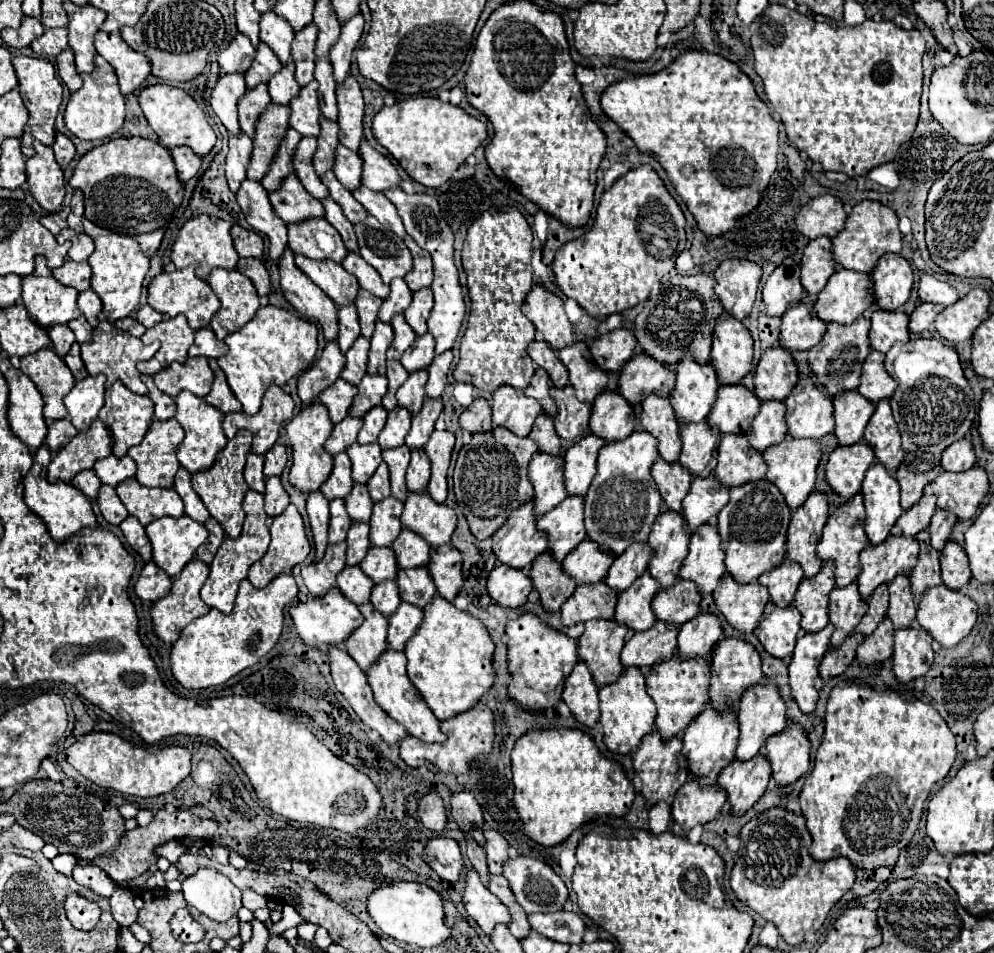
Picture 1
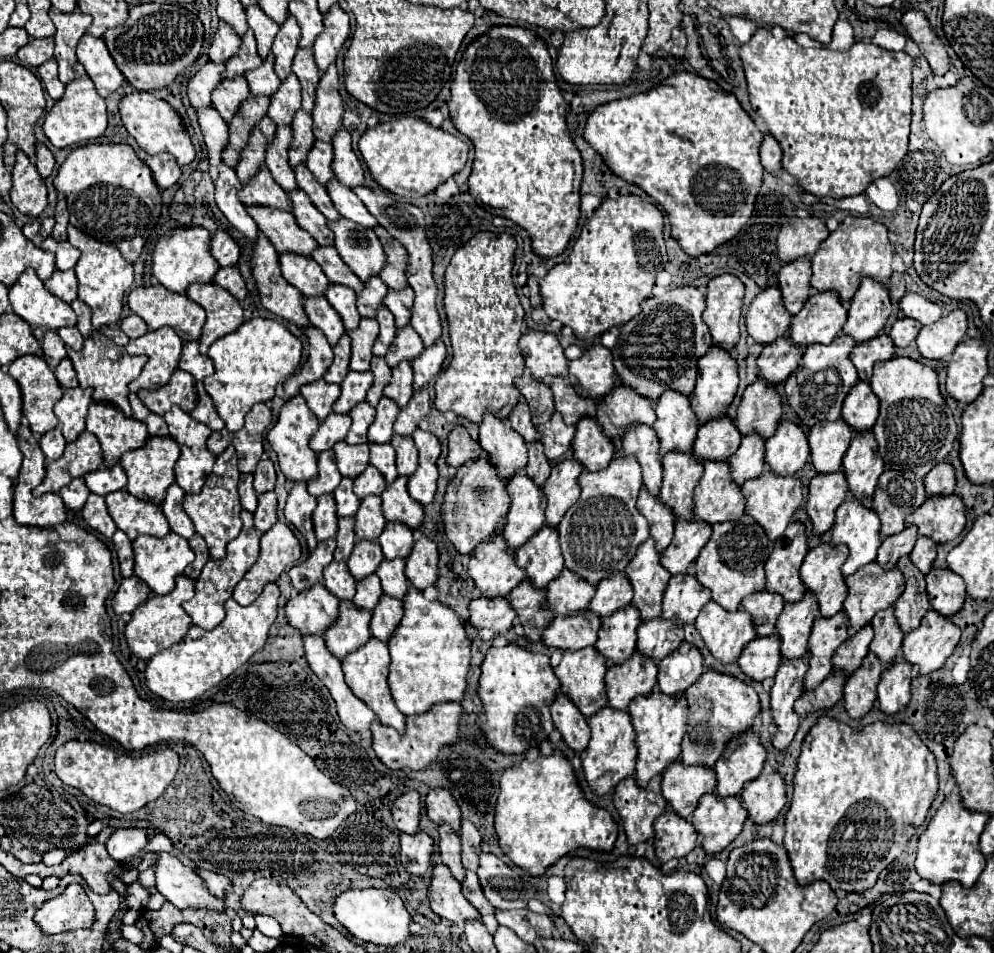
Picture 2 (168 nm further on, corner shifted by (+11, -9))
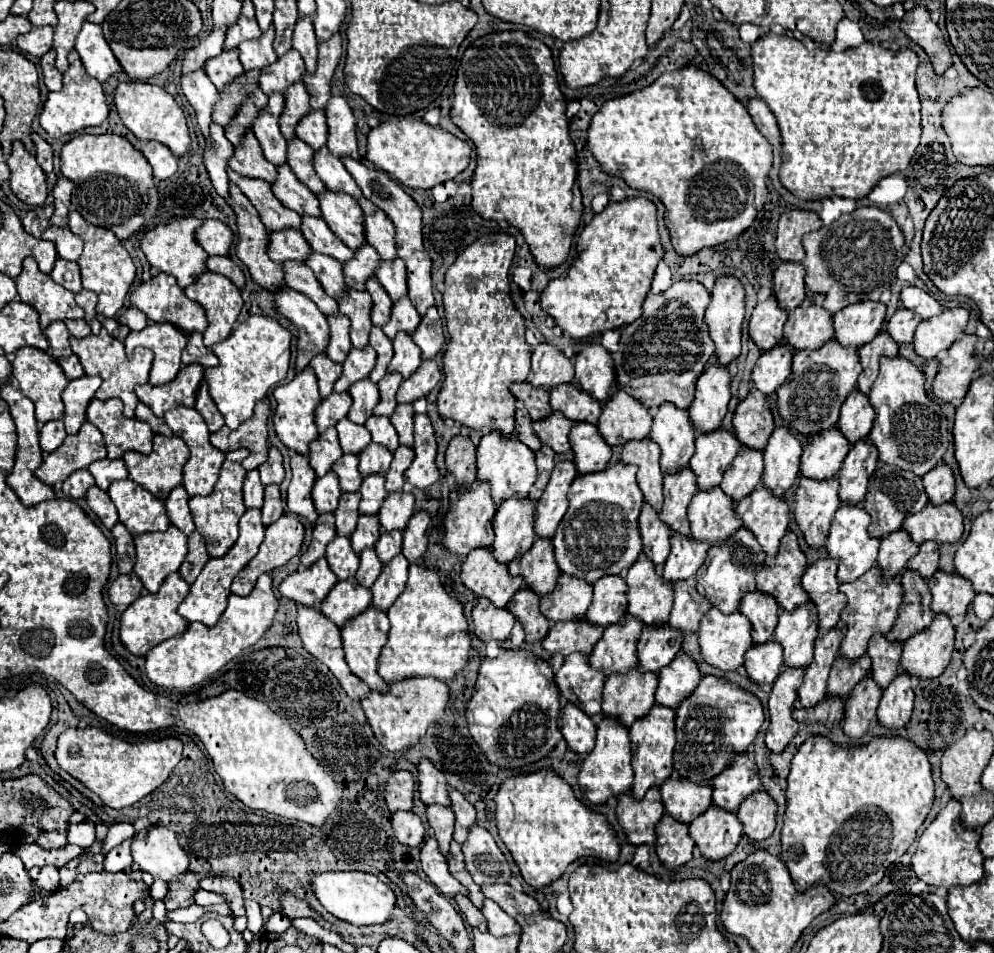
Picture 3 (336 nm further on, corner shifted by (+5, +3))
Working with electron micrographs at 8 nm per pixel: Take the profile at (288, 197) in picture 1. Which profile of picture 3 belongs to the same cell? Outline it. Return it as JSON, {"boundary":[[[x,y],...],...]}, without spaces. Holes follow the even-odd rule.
{"boundary":[[[251,129],[243,135],[241,143],[233,149],[233,155],[229,159],[229,167],[235,173],[241,173],[245,177],[259,177],[269,183],[275,179],[275,165],[271,165],[263,157],[263,151],[259,149],[259,141],[255,139]]]}

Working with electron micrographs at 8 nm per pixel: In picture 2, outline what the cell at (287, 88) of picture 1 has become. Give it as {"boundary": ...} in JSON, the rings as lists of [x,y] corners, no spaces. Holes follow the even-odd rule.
{"boundary":[[[269,53],[269,57],[265,59],[265,63],[263,63],[261,69],[255,69],[255,71],[245,73],[245,79],[249,81],[251,95],[267,95],[267,97],[271,97],[273,91],[279,89],[281,81],[275,75],[273,63],[275,63],[275,57],[273,57],[273,53]]]}

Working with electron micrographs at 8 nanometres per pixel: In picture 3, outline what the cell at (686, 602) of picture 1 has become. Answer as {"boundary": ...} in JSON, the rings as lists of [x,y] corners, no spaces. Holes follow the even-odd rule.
{"boundary":[[[669,625],[663,629],[643,629],[637,641],[639,653],[639,671],[641,673],[659,673],[661,667],[669,665],[675,655],[681,651],[683,633],[673,631]]]}

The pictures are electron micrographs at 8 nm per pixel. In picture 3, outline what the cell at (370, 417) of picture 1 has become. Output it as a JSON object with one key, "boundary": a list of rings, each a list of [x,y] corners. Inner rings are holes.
{"boundary":[[[361,379],[351,385],[349,393],[353,397],[353,405],[351,405],[347,417],[353,423],[363,425],[373,415],[373,407],[379,403],[379,389],[369,379]]]}

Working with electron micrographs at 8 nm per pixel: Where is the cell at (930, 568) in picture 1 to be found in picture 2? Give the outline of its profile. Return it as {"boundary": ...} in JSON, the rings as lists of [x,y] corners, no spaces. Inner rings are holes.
{"boundary":[[[901,557],[897,567],[903,571],[907,585],[903,595],[895,601],[895,617],[903,633],[907,633],[921,623],[921,617],[931,609],[931,603],[925,591],[925,575],[913,565],[911,557]]]}

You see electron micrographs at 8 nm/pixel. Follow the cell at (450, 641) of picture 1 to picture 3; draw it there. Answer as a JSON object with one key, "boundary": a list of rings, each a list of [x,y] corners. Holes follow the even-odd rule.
{"boundary":[[[411,565],[405,591],[387,609],[387,617],[391,621],[391,629],[377,659],[377,673],[387,683],[405,677],[435,677],[449,681],[449,677],[455,677],[455,673],[467,665],[471,639],[467,633],[463,605],[443,589],[435,571]]]}

